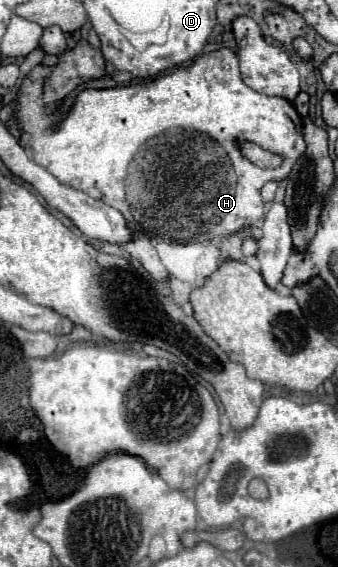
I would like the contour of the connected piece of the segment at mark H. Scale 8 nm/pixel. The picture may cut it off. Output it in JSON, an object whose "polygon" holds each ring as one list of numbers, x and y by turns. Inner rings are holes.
{"polygon":[[228,48,202,54,194,60,194,64,186,68,176,68,172,70,172,74,158,76,150,82,104,88,104,90,86,88,76,96,74,106,70,108,70,112,58,124,56,130,40,134,40,136,32,136,30,140,32,160,44,166,62,184,72,186,80,192,86,192,92,198,98,198,114,206,116,210,124,214,124,218,136,232,150,238,162,238,168,242,210,242,216,236,234,234,240,228,252,226,258,220,262,220,264,216,264,202,260,196,262,186,270,180,280,182,288,178,298,156,302,156,305,150,306,144,304,144,300,128,286,114,286,100,278,96,260,94,252,90,250,86,246,86,240,78,238,56],[160,134,162,136,168,134,170,172,166,162,164,176,162,176,162,192,158,192,158,198,156,198,156,210,136,220,126,202,126,192,124,192,126,172,136,150,144,142],[244,142,254,142,270,152,282,154,286,160,282,162,282,166,274,170,262,170,242,156,240,144]]}

